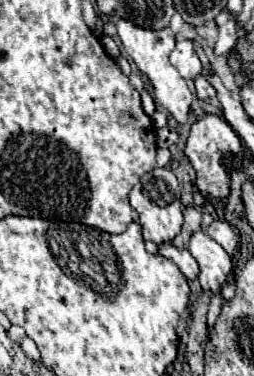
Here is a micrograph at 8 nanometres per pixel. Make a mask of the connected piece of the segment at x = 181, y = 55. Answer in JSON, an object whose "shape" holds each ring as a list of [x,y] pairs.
{"shape":[[[190,40],[176,42],[176,48],[170,54],[170,62],[182,74],[182,78],[194,78],[202,72],[202,62],[198,54],[194,52],[194,46]]]}

